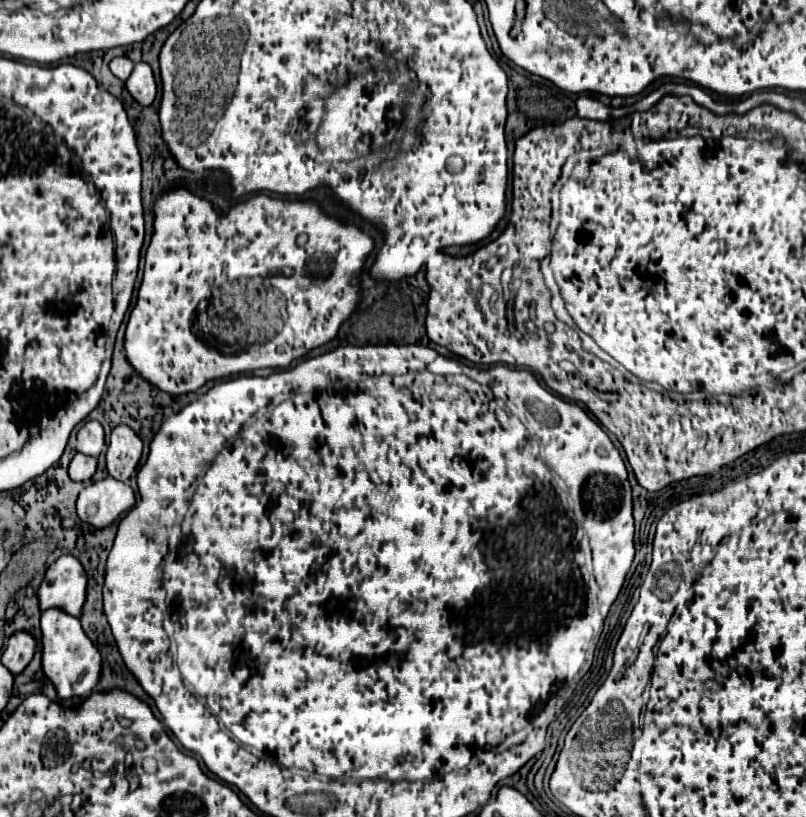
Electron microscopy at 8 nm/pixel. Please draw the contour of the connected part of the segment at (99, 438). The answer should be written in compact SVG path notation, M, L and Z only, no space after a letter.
M88 421L80 431L76 439L76 449L84 455L98 457L104 447L104 429L98 421Z

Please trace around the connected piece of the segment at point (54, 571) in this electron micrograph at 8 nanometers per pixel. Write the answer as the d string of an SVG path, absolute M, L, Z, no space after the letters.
M62 555L48 567L38 589L40 611L56 607L80 619L82 605L86 601L86 585L88 575L82 563L72 555Z

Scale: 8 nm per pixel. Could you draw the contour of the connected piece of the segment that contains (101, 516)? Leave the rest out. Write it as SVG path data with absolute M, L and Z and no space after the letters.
M108 475L102 481L96 481L80 491L76 509L82 521L94 527L108 527L122 513L130 511L134 503L136 495L132 487Z

